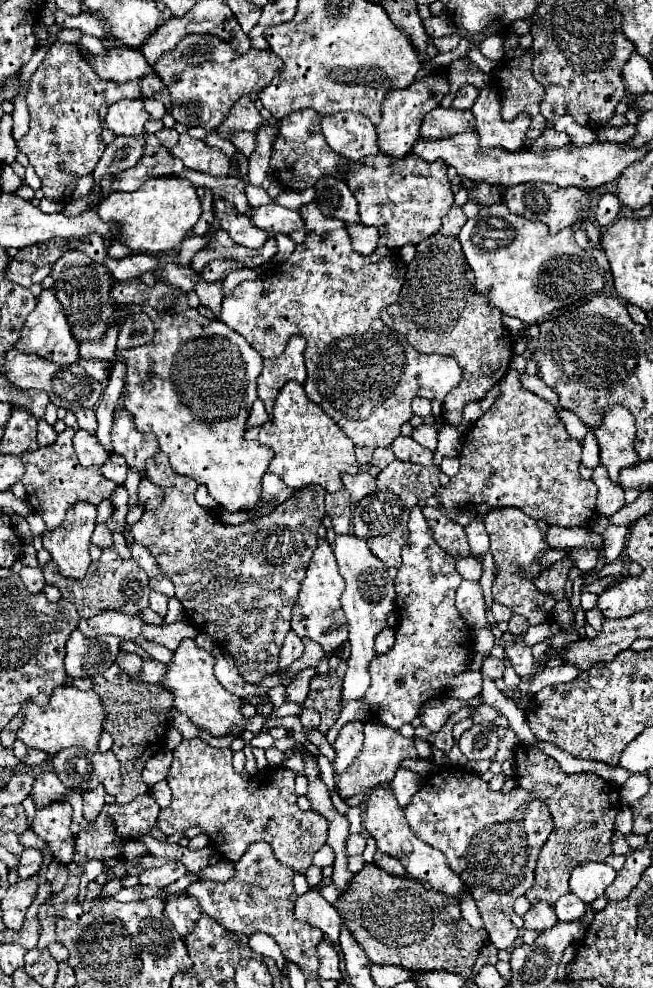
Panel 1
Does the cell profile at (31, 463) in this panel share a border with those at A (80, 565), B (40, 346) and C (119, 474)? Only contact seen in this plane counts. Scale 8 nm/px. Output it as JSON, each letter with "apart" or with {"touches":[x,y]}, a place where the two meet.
{"A":{"touches":[70,507]},"B":"apart","C":{"touches":[107,477]}}

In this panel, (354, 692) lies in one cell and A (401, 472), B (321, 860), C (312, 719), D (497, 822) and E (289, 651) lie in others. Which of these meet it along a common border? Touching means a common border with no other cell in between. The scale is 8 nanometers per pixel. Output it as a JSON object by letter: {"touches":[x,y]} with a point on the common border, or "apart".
{"A":{"touches":[370,549]},"B":"apart","C":"apart","D":"apart","E":"apart"}

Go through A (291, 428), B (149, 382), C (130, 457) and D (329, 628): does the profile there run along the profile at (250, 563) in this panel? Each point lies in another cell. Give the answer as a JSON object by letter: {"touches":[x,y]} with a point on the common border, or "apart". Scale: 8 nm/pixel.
{"A":{"touches":[315,484]},"B":{"touches":[177,471]},"C":{"touches":[146,463]},"D":{"touches":[300,585]}}

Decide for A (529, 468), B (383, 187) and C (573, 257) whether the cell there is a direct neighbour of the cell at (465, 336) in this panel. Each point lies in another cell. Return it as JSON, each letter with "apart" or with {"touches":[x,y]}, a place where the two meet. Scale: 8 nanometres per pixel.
{"A":{"touches":[504,376]},"B":{"touches":[425,239]},"C":{"touches":[474,278]}}

